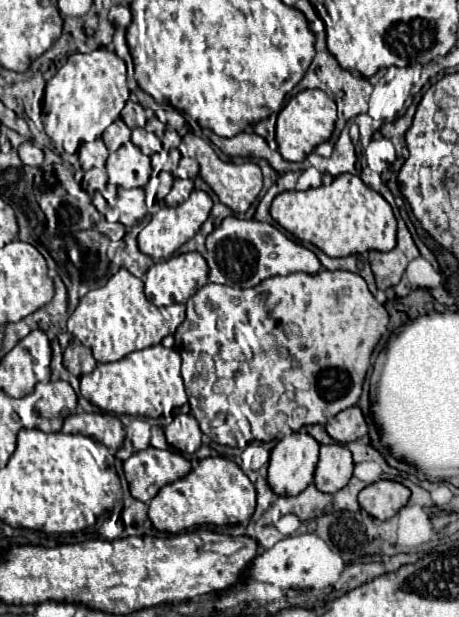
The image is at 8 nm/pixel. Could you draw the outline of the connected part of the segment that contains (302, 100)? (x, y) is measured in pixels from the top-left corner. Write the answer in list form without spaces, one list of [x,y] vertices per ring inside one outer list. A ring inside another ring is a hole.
[[[305,89],[287,101],[276,121],[275,140],[287,161],[303,161],[319,143],[327,141],[337,121],[335,101],[321,89]]]

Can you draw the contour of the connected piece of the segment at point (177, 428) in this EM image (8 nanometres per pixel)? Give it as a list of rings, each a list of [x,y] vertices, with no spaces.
[[[191,413],[175,415],[175,419],[163,427],[167,443],[181,453],[195,453],[201,447],[201,429]]]

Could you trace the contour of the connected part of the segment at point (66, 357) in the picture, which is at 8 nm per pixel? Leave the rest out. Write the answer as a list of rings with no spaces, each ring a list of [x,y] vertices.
[[[72,342],[63,352],[63,365],[69,373],[75,377],[81,377],[81,375],[91,373],[97,361],[93,359],[87,347],[83,347],[79,342]]]

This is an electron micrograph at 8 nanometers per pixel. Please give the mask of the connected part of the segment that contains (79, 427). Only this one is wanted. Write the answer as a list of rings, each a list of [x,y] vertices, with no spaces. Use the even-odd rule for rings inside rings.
[[[77,413],[65,419],[63,433],[79,433],[103,443],[109,449],[119,449],[125,439],[125,431],[117,415],[113,413]]]

